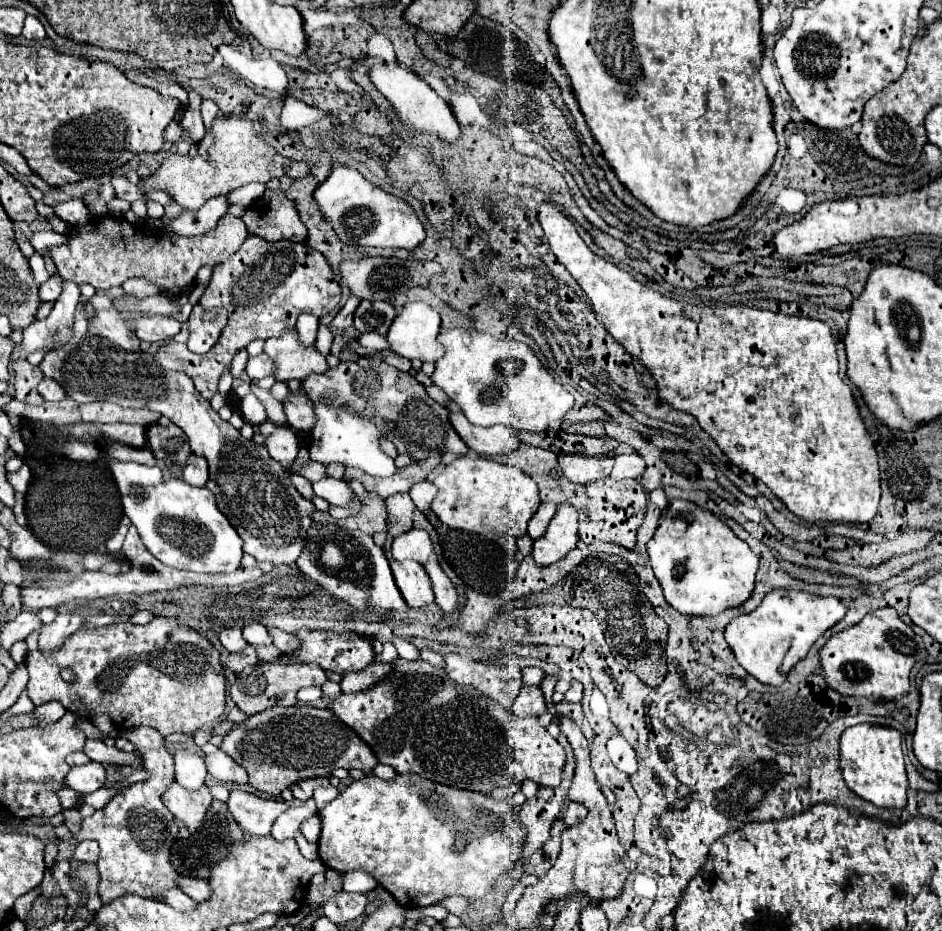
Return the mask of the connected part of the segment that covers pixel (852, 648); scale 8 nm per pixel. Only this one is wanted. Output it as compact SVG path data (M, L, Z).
M894 608L870 610L858 624L834 634L820 650L820 666L826 684L848 696L892 700L908 692L908 676L912 666L926 658L922 638L906 626Z

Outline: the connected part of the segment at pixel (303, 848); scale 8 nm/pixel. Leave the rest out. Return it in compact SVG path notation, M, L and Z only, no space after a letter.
M301 832L296 835L295 841L300 849L301 854L305 858L315 860L319 857L317 844L309 843Z

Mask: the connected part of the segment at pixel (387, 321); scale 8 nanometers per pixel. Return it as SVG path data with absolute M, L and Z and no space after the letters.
M362 300L354 314L354 326L362 334L378 332L378 334L386 336L394 316L396 316L396 310L386 300Z

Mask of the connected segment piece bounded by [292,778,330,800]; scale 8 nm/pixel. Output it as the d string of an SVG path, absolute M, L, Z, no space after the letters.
M310 778L310 780L302 780L298 784L292 786L292 792L294 792L294 798L298 800L308 800L312 798L312 792L318 788L318 786L328 786L328 778Z

